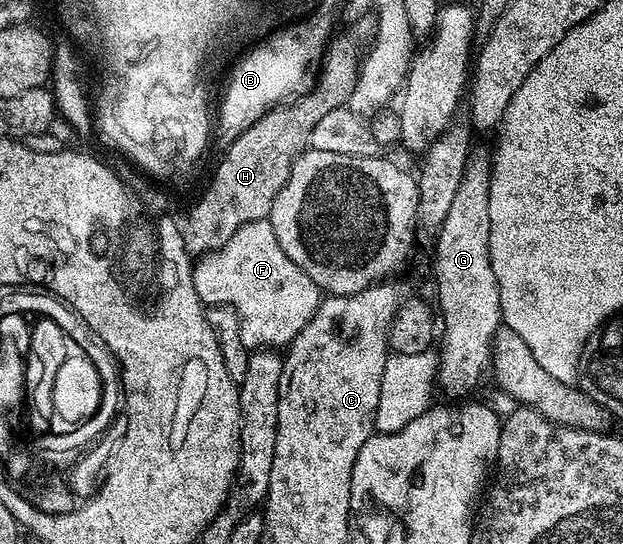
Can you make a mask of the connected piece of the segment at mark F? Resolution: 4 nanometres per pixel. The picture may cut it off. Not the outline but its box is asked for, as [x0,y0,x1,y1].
[192,220,323,348]

